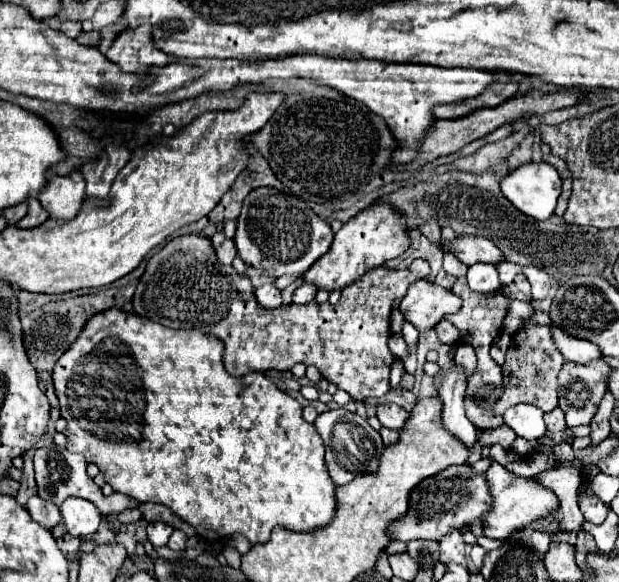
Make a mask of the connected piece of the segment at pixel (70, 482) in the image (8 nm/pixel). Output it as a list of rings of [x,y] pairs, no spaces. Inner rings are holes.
[[[46,446],[46,448],[38,448],[34,454],[34,470],[36,470],[36,484],[38,484],[38,496],[42,500],[48,500],[56,506],[60,506],[66,498],[76,496],[76,498],[86,498],[90,502],[94,502],[100,512],[106,514],[118,514],[124,508],[132,506],[132,498],[124,496],[124,494],[114,494],[114,496],[104,496],[102,488],[96,486],[96,482],[88,476],[86,472],[86,460],[80,454],[72,454],[68,452],[64,446]]]

